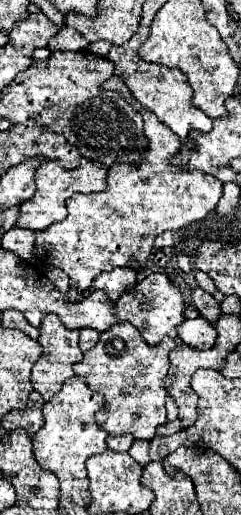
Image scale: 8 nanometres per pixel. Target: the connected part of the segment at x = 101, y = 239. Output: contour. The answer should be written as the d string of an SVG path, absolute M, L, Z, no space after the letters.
M114 75L102 87L118 91L126 101L136 105L144 117L144 133L150 147L140 167L124 163L112 165L108 171L108 189L104 193L76 193L76 197L68 201L68 217L36 233L38 259L66 271L70 285L80 291L86 291L102 271L124 267L132 257L146 265L158 233L202 221L222 197L222 183L216 181L216 177L172 165L172 159L180 153L180 137L164 127L148 109L138 105L120 77Z

